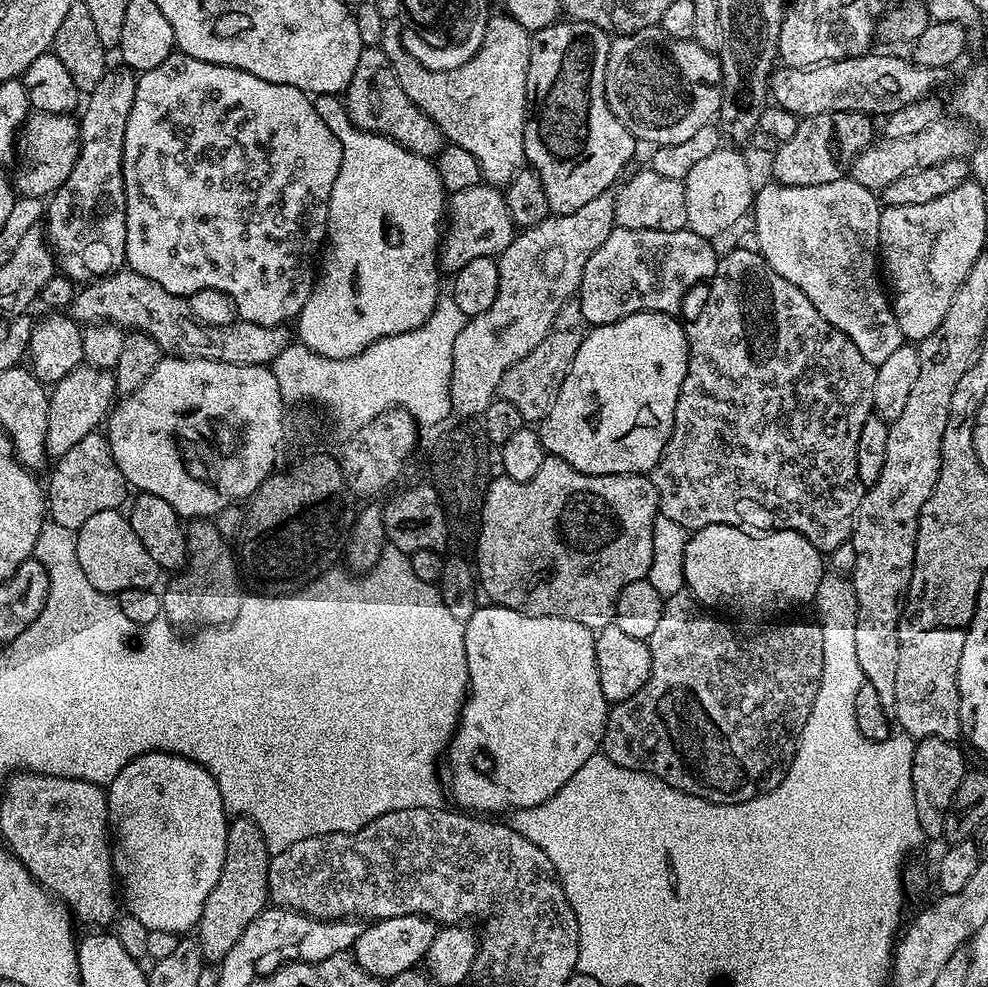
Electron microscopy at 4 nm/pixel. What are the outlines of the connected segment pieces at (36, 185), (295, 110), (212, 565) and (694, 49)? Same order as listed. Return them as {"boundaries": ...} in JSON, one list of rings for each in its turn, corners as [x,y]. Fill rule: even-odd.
{"boundaries":[[[[33,111],[25,120],[18,137],[18,159],[14,164],[15,191],[20,196],[41,198],[55,194],[62,182],[70,178],[70,170],[74,170],[79,153],[80,126],[75,115]]],[[[173,54],[168,56],[166,62],[162,62],[162,66],[154,66],[154,70],[139,73],[136,82],[136,93],[134,94],[134,106],[130,106],[130,118],[126,122],[126,142],[124,143],[126,254],[124,255],[124,258],[127,267],[135,272],[136,275],[146,278],[152,284],[162,286],[162,290],[166,290],[170,294],[174,294],[181,298],[193,296],[198,290],[218,290],[222,294],[226,294],[231,298],[232,305],[236,308],[237,317],[239,317],[240,320],[249,320],[251,324],[266,326],[267,328],[275,328],[277,326],[287,325],[287,320],[289,320],[289,322],[295,321],[300,315],[302,306],[306,306],[306,298],[312,292],[312,285],[318,275],[318,257],[321,255],[322,245],[325,243],[328,234],[328,207],[330,206],[330,194],[332,193],[332,187],[334,186],[334,178],[338,178],[338,170],[340,169],[340,163],[342,162],[343,149],[342,145],[338,142],[338,138],[334,138],[330,126],[326,126],[326,122],[322,122],[322,118],[318,114],[313,97],[309,95],[309,93],[298,90],[294,86],[266,82],[262,78],[258,78],[254,74],[250,74],[241,68],[231,68],[225,64],[202,62],[198,58],[183,54]]],[[[196,518],[187,525],[188,561],[169,579],[173,580],[162,588],[163,619],[177,630],[218,628],[232,624],[234,618],[238,618],[242,599],[238,556],[233,545],[231,548],[227,538],[212,524],[215,523],[211,519]]],[[[658,26],[654,28],[643,28],[631,34],[620,34],[613,39],[610,46],[610,54],[606,58],[606,82],[604,83],[606,90],[606,102],[610,106],[610,110],[614,110],[614,118],[618,118],[618,122],[622,122],[622,126],[626,126],[626,130],[630,130],[630,134],[635,136],[637,141],[648,144],[676,144],[675,146],[683,146],[686,142],[690,142],[690,138],[697,132],[702,130],[702,126],[713,123],[719,117],[720,103],[724,97],[724,70],[720,66],[720,57],[717,53],[707,52],[702,46],[698,46],[696,40],[683,40],[682,38],[670,38],[670,34],[663,32]]]]}

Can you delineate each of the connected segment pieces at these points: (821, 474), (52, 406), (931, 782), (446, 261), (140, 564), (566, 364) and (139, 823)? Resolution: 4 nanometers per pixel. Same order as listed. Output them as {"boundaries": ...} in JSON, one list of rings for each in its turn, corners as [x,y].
{"boundaries":[[[[736,248],[719,257],[716,272],[707,285],[708,297],[700,308],[700,313],[687,325],[688,333],[688,365],[686,378],[682,382],[682,390],[678,394],[678,402],[674,410],[674,426],[667,446],[662,450],[662,458],[650,473],[650,479],[658,494],[660,503],[659,515],[670,518],[670,522],[678,522],[686,530],[695,530],[729,524],[735,528],[751,530],[756,534],[787,530],[805,536],[822,554],[831,554],[838,546],[849,543],[852,539],[852,526],[860,499],[866,488],[858,478],[858,434],[862,434],[862,426],[866,418],[874,415],[874,378],[876,365],[862,358],[858,346],[842,334],[818,310],[814,310],[814,302],[798,290],[782,274],[774,274],[774,270],[759,251],[748,248]]],[[[81,366],[57,382],[48,398],[46,450],[49,457],[58,458],[66,454],[66,450],[71,450],[82,438],[86,438],[86,434],[97,431],[112,411],[117,396],[116,377],[107,368]]],[[[942,738],[916,740],[912,750],[912,785],[914,806],[918,810],[918,826],[930,841],[940,840],[944,835],[946,818],[952,808],[956,791],[966,775],[964,752],[959,743]]],[[[487,182],[466,186],[466,190],[451,193],[450,223],[443,233],[442,243],[438,249],[439,267],[445,273],[454,274],[462,266],[466,266],[466,262],[474,262],[474,258],[499,257],[500,253],[506,250],[506,246],[510,246],[517,231],[510,210],[506,206],[504,192],[499,187]]],[[[102,510],[87,522],[82,522],[75,533],[78,566],[82,566],[82,574],[86,574],[90,586],[98,591],[118,594],[122,590],[135,588],[155,589],[161,583],[162,569],[154,562],[154,558],[150,558],[123,511]]],[[[579,303],[565,304],[564,309],[554,318],[552,331],[546,334],[546,338],[542,338],[542,342],[538,342],[538,346],[534,346],[534,350],[530,350],[526,358],[514,362],[514,366],[510,366],[506,374],[502,374],[499,399],[510,402],[510,406],[514,406],[518,414],[522,414],[524,421],[543,421],[558,398],[558,390],[574,362],[574,354],[578,354],[578,346],[582,346],[585,335],[586,325]]],[[[144,752],[140,756],[136,756],[128,763],[124,769],[112,779],[112,783],[107,785],[106,795],[108,797],[108,823],[110,825],[110,836],[112,839],[112,871],[118,881],[119,891],[122,893],[122,904],[126,907],[127,915],[138,918],[138,922],[142,922],[142,926],[146,926],[148,931],[166,930],[167,932],[174,932],[177,934],[184,934],[187,928],[195,929],[200,923],[200,915],[206,906],[206,898],[210,898],[210,890],[214,890],[214,886],[218,882],[218,878],[222,874],[222,862],[226,858],[226,834],[228,833],[228,825],[230,823],[229,813],[224,810],[224,803],[222,802],[222,794],[218,790],[218,782],[214,782],[214,778],[208,773],[203,766],[196,764],[193,760],[187,760],[185,756],[175,756],[172,752]]]]}

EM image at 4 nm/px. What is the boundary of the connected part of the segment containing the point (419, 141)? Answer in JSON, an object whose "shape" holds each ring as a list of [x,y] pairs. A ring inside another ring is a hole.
{"shape":[[[379,46],[361,47],[358,66],[354,66],[354,74],[342,93],[342,99],[348,109],[348,116],[359,128],[389,136],[391,140],[398,142],[406,150],[417,152],[419,156],[434,158],[446,143],[440,127],[423,110],[414,106],[410,98],[406,98],[406,90],[398,86],[398,78],[383,48]]]}

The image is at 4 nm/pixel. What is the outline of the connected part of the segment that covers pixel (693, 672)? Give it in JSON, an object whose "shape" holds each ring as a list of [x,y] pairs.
{"shape":[[[681,590],[675,592],[674,595],[667,597],[664,601],[664,609],[662,610],[662,619],[658,622],[654,634],[650,634],[647,640],[648,649],[650,650],[650,658],[652,665],[650,666],[650,678],[646,678],[646,686],[642,686],[642,690],[638,690],[638,694],[634,694],[634,698],[626,698],[622,702],[611,705],[608,710],[608,721],[604,727],[604,739],[602,741],[603,755],[609,756],[618,766],[626,766],[630,770],[638,770],[639,772],[649,772],[652,776],[657,776],[662,782],[666,782],[672,788],[677,788],[680,792],[685,792],[691,796],[697,796],[703,800],[709,800],[715,804],[745,804],[747,800],[752,800],[755,796],[762,796],[765,792],[774,790],[784,780],[785,774],[788,772],[788,765],[792,762],[792,757],[796,754],[798,741],[800,739],[800,731],[806,726],[806,718],[810,718],[810,710],[814,706],[814,698],[818,694],[818,686],[822,678],[822,630],[819,623],[812,624],[780,624],[777,628],[768,628],[765,632],[760,632],[757,636],[748,636],[743,640],[742,637],[736,636],[736,632],[724,620],[719,620],[719,615],[713,614],[703,604],[699,604],[692,596],[691,592]]]}

